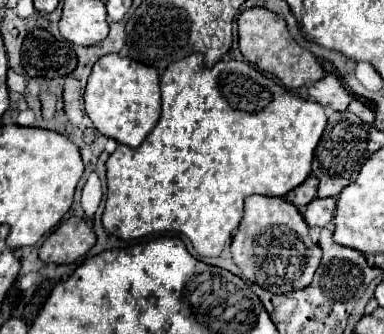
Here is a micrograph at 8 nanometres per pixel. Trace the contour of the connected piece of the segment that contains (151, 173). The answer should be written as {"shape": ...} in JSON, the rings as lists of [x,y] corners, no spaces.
{"shape":[[[191,54],[179,62],[173,62],[167,66],[167,70],[161,76],[161,100],[163,100],[163,112],[157,122],[157,126],[149,132],[145,142],[139,148],[129,148],[129,146],[117,146],[117,150],[109,156],[107,160],[107,202],[105,202],[105,212],[103,212],[103,226],[109,234],[123,238],[123,240],[133,240],[141,238],[147,234],[163,232],[163,230],[175,230],[185,234],[197,254],[201,256],[221,256],[225,244],[233,236],[235,228],[239,226],[243,218],[243,202],[251,194],[263,194],[263,196],[275,196],[281,198],[285,196],[291,188],[297,188],[303,184],[303,180],[311,172],[311,160],[313,160],[313,150],[325,130],[327,124],[327,114],[325,108],[319,106],[313,100],[303,100],[291,92],[287,92],[281,84],[277,84],[273,78],[261,74],[247,62],[237,62],[237,60],[221,60],[213,68],[203,66],[203,56],[201,54]]]}

